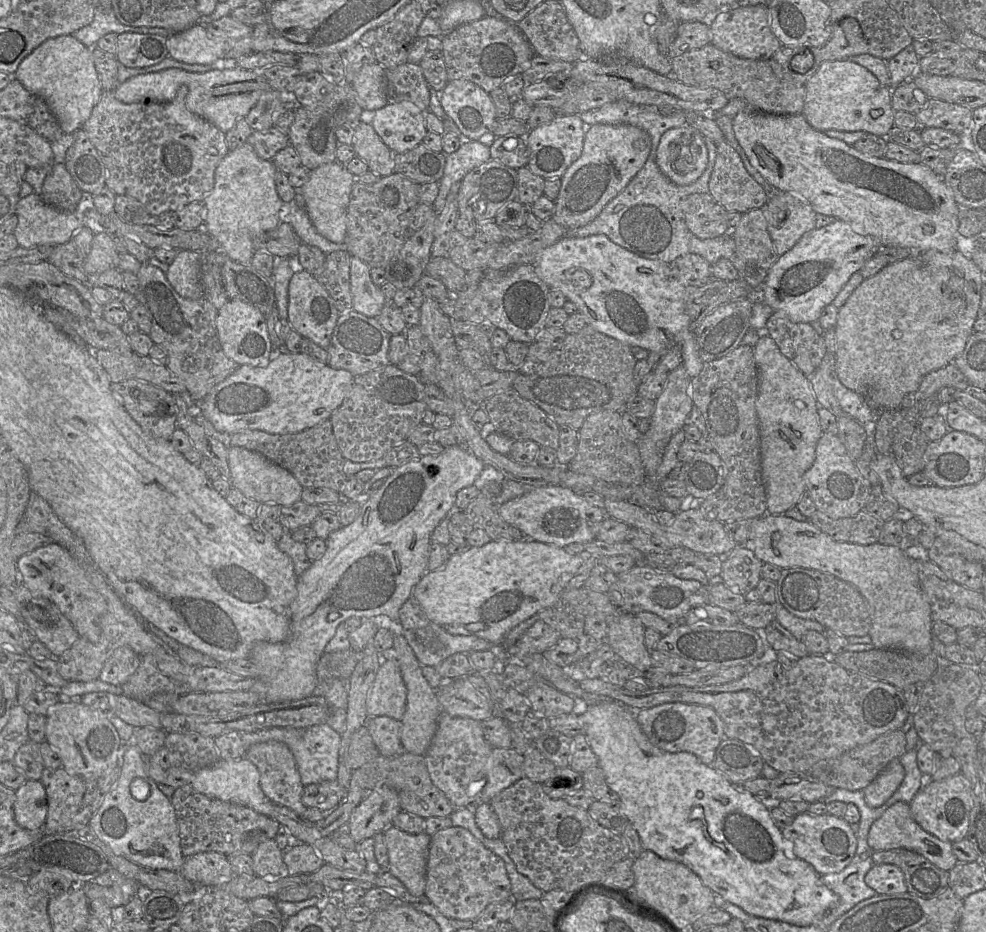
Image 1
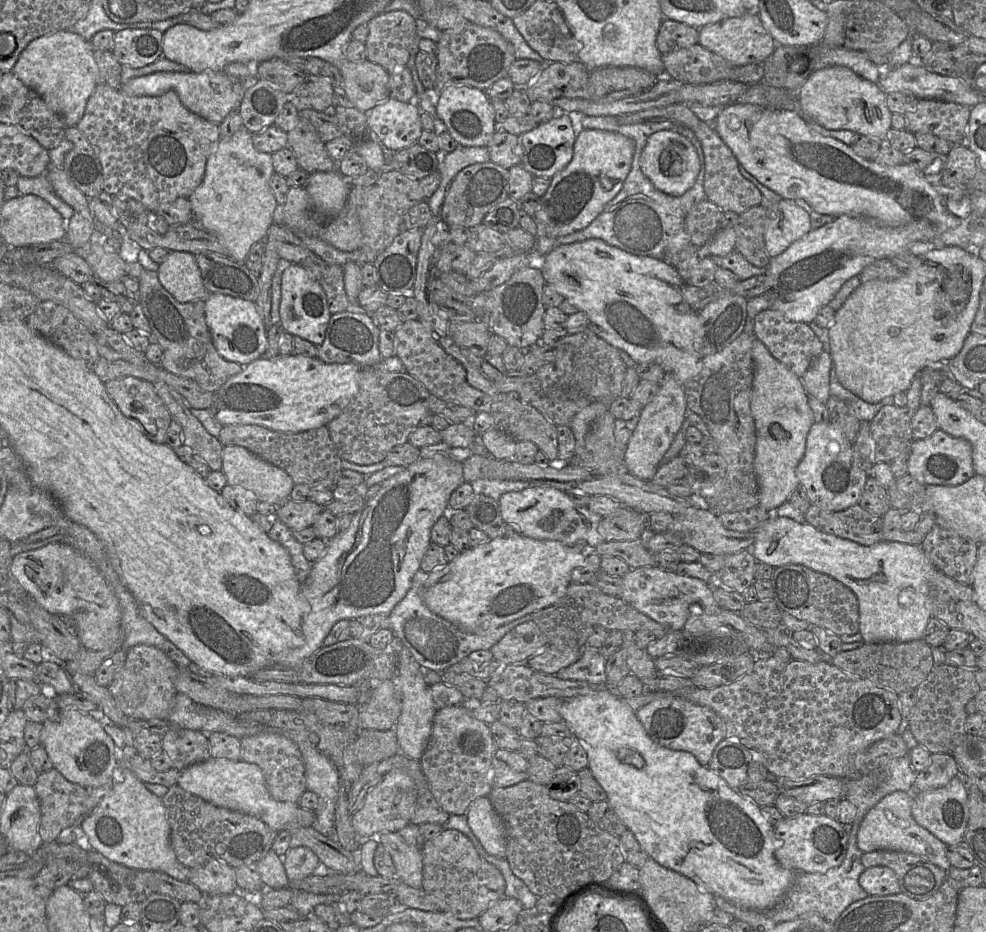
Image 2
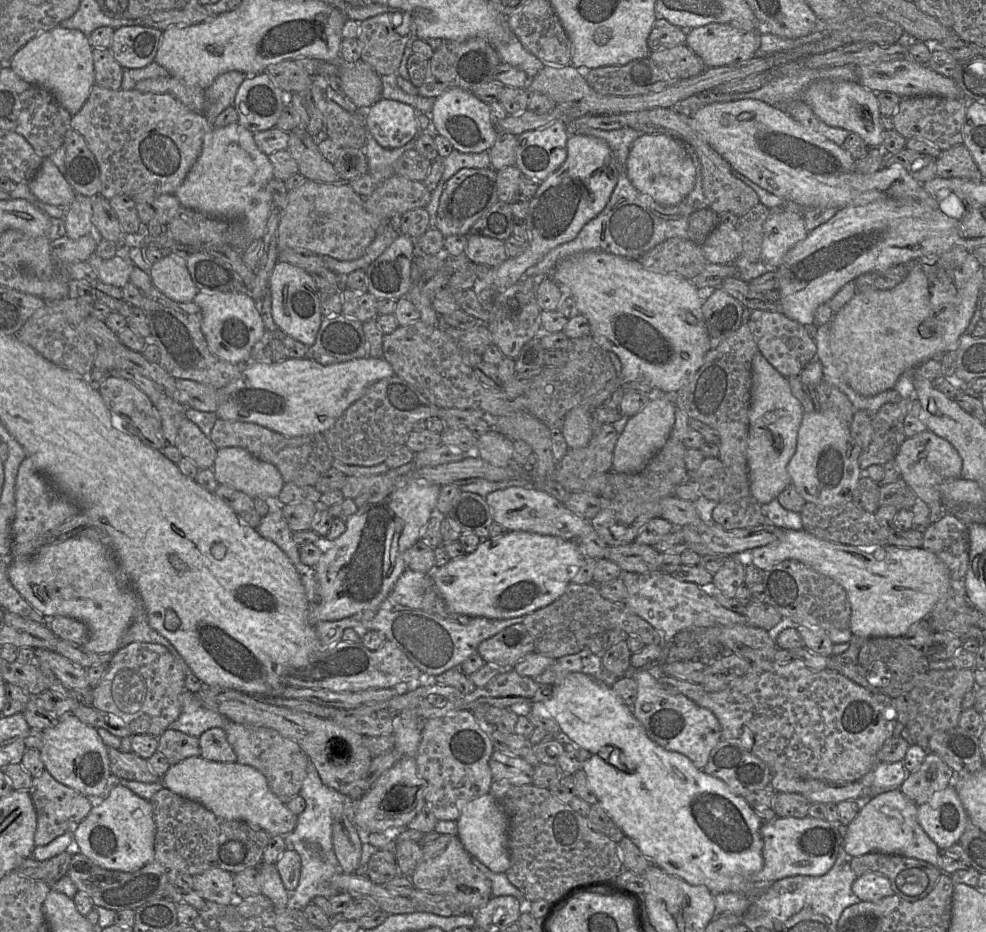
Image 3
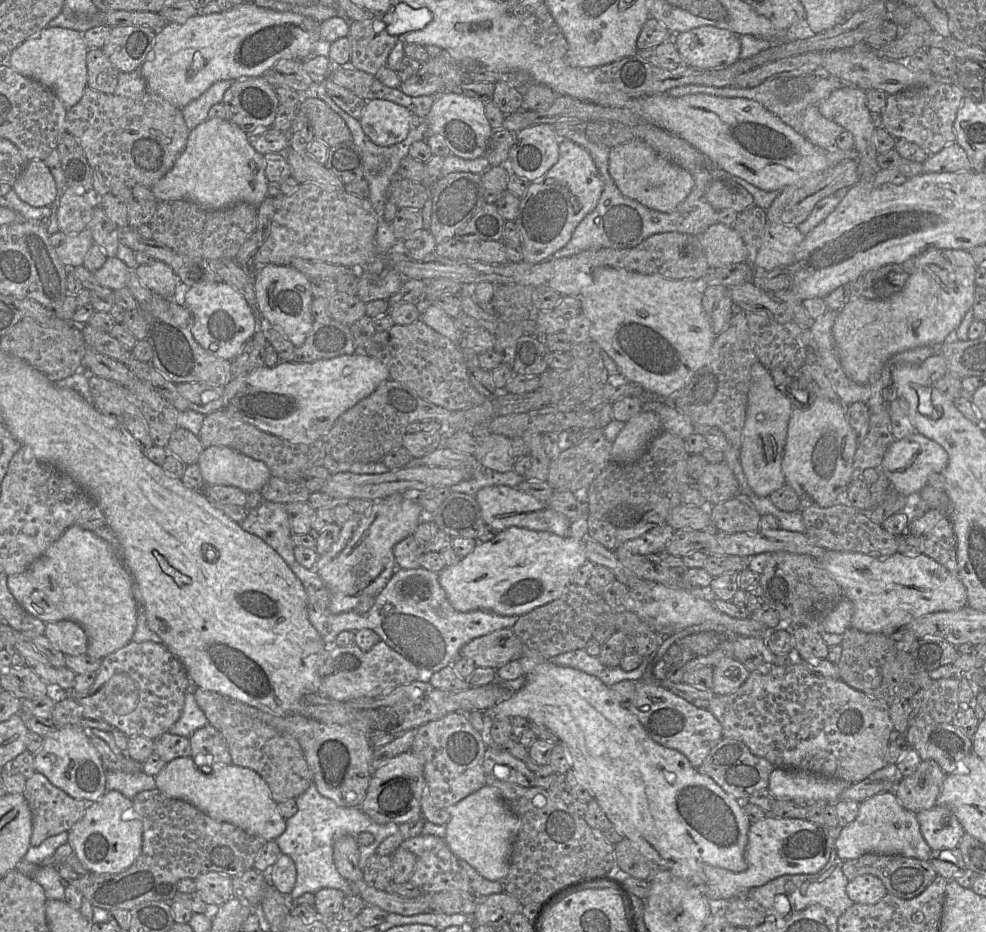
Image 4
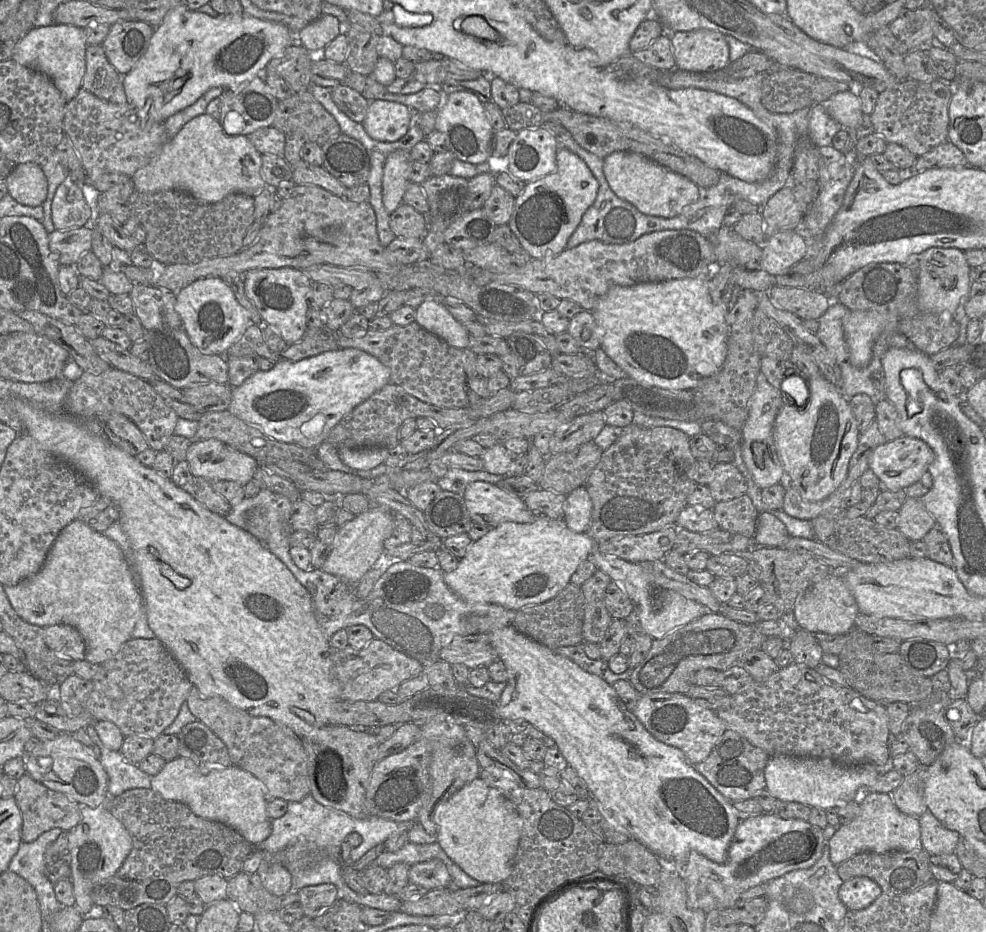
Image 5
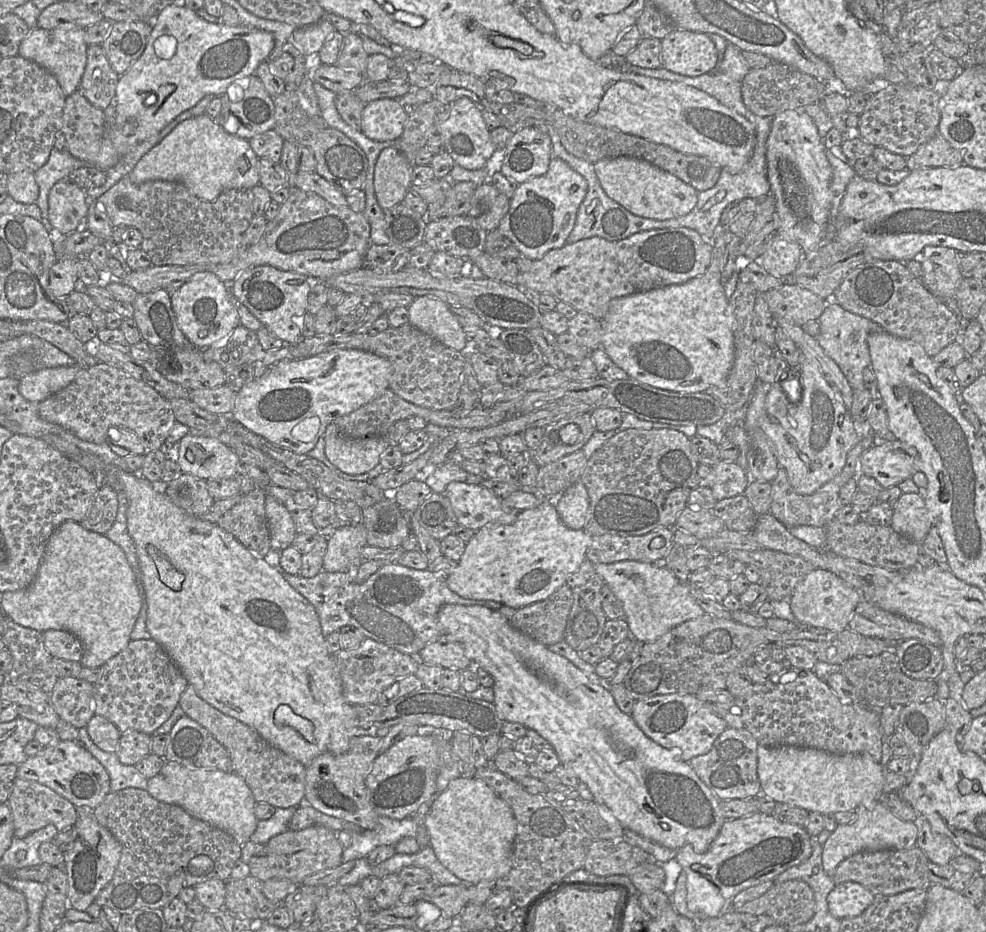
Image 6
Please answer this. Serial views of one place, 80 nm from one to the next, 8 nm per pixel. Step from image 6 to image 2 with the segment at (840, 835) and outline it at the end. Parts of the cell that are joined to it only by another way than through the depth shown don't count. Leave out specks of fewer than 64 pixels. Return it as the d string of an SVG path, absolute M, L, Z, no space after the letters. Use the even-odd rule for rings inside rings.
M895 791L883 797L864 816L857 832L857 846L866 853L876 850L902 851L920 856L924 860L948 871L947 845L916 823L912 816L913 794Z

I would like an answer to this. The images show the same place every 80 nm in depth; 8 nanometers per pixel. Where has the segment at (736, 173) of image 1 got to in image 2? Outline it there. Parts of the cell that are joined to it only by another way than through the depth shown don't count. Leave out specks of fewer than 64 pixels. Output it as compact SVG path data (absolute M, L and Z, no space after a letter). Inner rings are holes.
M701 120L695 125L695 129L691 130L699 140L704 154L704 192L707 199L716 204L723 212L733 211L738 215L753 206L764 204L763 195L752 182L741 175L739 162L717 132Z

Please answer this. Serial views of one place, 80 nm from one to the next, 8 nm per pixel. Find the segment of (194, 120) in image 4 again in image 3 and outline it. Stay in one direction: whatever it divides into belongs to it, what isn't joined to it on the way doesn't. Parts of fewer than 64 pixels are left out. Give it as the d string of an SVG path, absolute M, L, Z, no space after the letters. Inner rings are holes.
M232 70L220 74L213 83L204 90L205 108L203 115L210 123L227 107L232 106L237 90L246 75Z

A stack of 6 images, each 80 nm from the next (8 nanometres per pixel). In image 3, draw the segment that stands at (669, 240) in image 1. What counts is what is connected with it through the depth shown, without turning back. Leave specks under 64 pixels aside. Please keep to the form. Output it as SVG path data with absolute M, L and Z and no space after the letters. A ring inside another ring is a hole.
M683 143L696 168L696 181L692 191L677 205L664 206L649 195L638 191L622 168L617 184L605 208L588 223L571 241L563 243L548 252L535 266L527 269L524 277L547 277L563 259L586 251L604 251L615 255L639 259L646 252L670 238L689 239L689 216L709 204L703 192L702 165L692 146Z

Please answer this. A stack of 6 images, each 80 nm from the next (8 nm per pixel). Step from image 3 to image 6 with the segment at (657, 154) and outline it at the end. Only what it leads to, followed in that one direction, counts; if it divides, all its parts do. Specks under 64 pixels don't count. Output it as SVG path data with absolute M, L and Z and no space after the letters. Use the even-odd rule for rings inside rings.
M619 156L601 159L594 163L595 173L605 193L634 215L668 220L687 215L697 203L697 193L673 174L662 170L648 161Z

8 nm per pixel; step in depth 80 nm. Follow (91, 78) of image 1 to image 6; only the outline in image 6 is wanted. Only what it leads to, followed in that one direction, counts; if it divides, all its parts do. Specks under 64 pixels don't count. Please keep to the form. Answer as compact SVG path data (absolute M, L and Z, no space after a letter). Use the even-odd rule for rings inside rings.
M35 28L21 42L18 55L43 66L55 76L65 96L77 91L87 61L85 29Z

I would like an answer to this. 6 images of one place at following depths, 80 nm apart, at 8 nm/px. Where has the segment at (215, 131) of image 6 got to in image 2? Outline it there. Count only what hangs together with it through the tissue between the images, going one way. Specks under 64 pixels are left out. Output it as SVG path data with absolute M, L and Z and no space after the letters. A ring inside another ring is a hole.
M242 127L230 139L221 139L217 149L206 162L201 184L188 197L194 219L200 228L215 236L225 247L227 256L243 264L251 246L265 239L270 226L274 223L274 211L278 205L270 187L274 174L271 154L257 151L252 142L253 134Z

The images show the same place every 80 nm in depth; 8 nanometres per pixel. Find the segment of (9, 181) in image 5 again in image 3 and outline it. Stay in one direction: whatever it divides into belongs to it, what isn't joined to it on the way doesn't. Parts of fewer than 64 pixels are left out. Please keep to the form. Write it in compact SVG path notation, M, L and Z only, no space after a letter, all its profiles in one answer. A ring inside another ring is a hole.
M48 159L43 162L33 178L28 181L31 193L42 203L67 208L76 197L76 192L65 176Z

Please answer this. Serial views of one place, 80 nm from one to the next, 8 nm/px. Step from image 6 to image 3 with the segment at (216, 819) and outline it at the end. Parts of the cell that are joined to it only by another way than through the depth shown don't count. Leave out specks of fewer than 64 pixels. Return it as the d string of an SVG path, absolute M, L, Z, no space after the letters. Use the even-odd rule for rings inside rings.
M189 757L171 765L161 777L163 786L173 793L197 801L217 817L224 820L243 821L254 828L266 831L272 837L287 835L296 827L298 815L292 813L269 788L267 779L256 768L238 762L214 762L199 757Z

